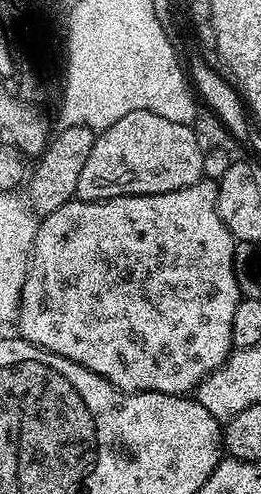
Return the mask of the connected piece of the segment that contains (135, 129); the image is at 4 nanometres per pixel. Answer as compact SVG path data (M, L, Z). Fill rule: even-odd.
M138 110L124 115L112 126L103 129L95 136L92 152L80 171L80 183L76 183L76 197L79 201L107 201L113 197L131 197L132 195L160 195L168 191L180 191L189 185L203 180L204 146L198 142L195 130L191 126L172 123L152 111Z

